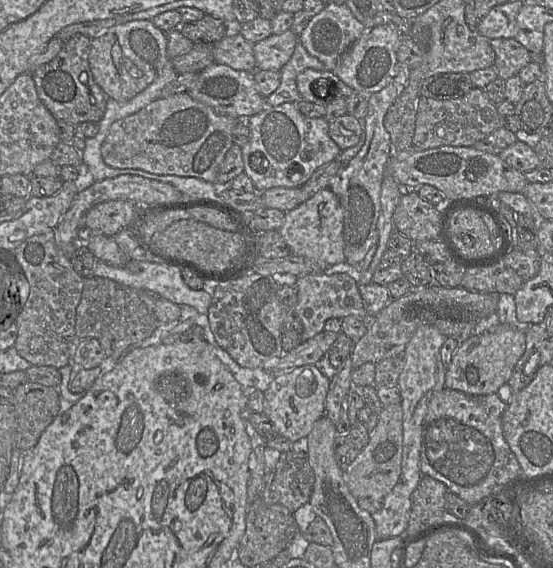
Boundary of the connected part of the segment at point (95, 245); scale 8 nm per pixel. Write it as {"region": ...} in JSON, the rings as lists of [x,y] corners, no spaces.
{"region":[[[85,226],[80,227],[77,238],[73,241],[74,249],[86,247],[93,256],[112,266],[123,266],[127,255],[119,248],[113,236],[94,233]]]}

